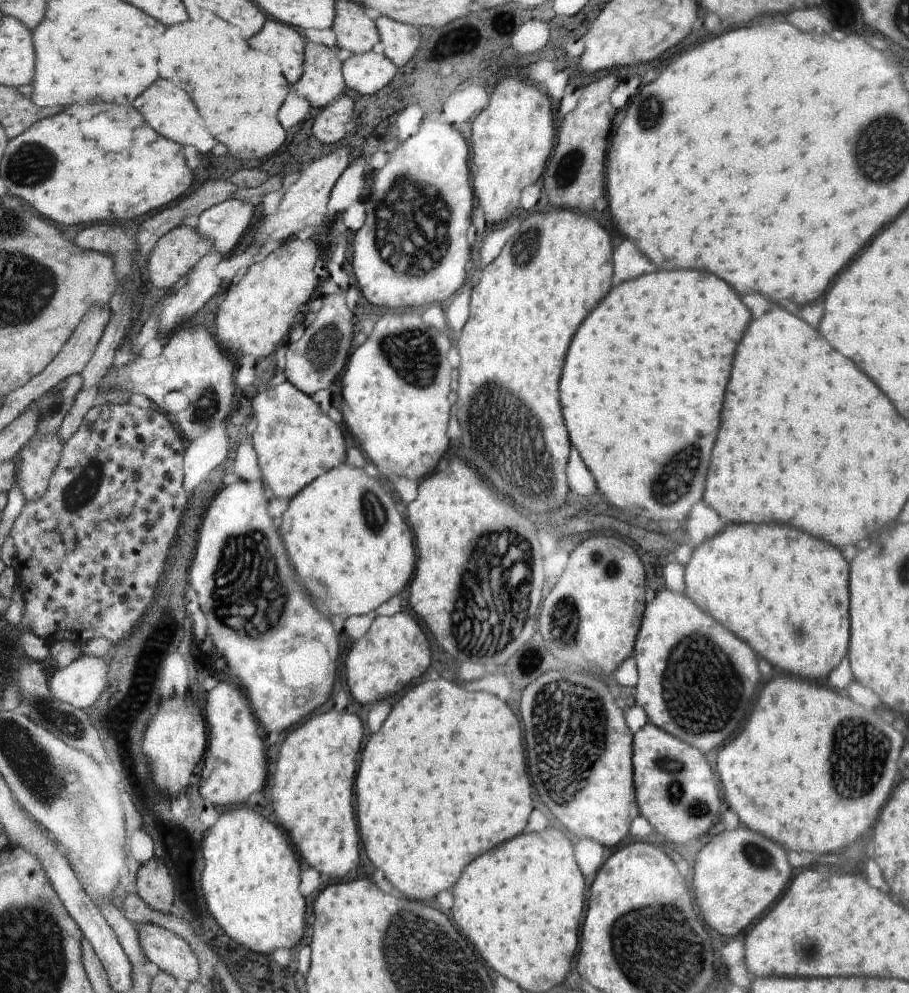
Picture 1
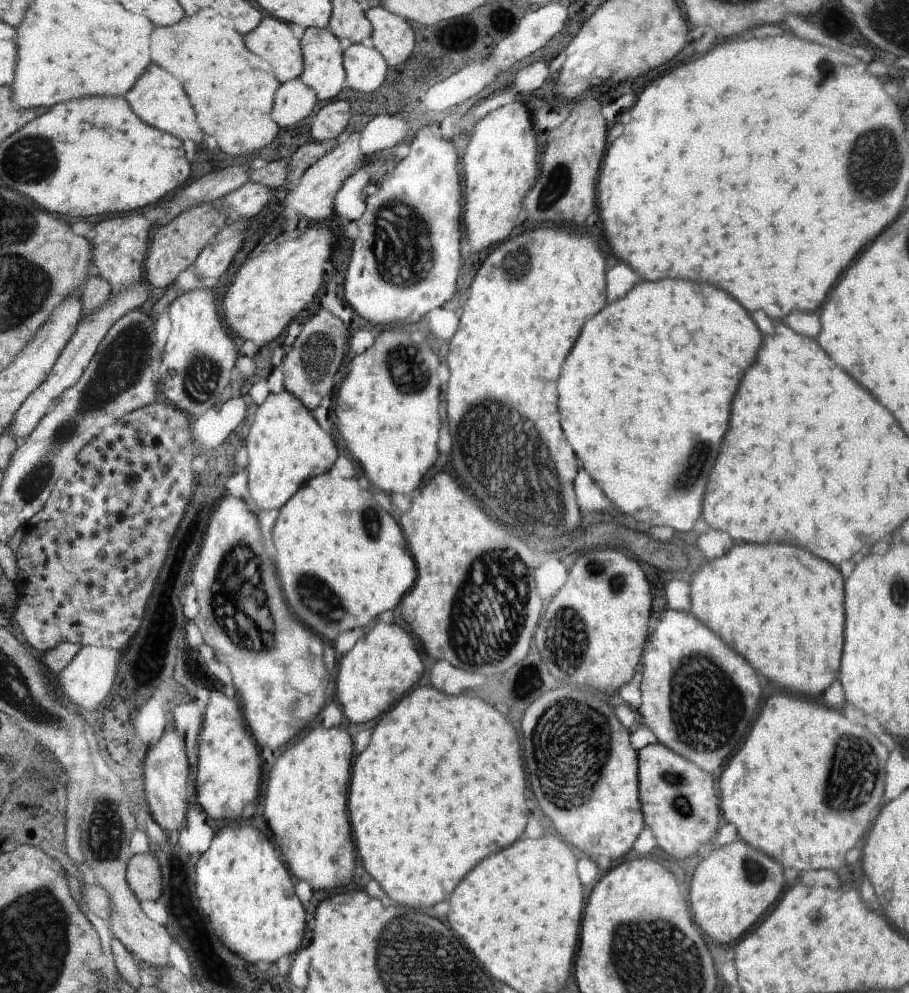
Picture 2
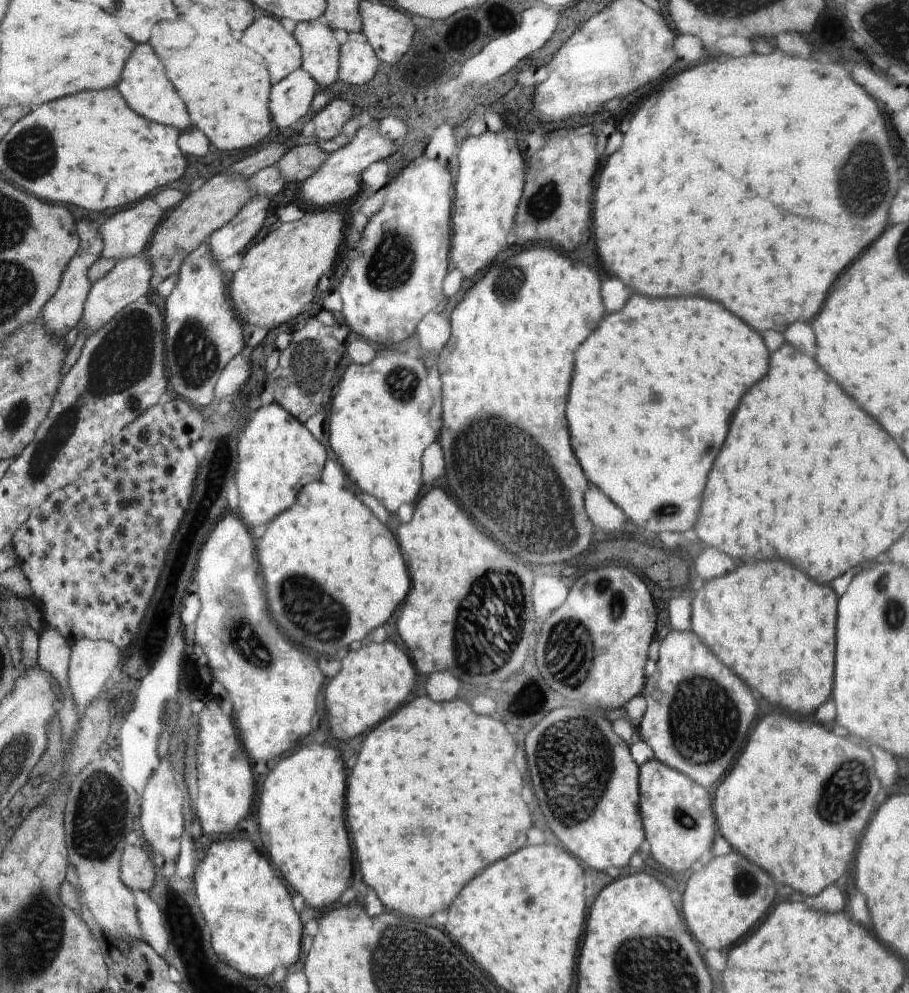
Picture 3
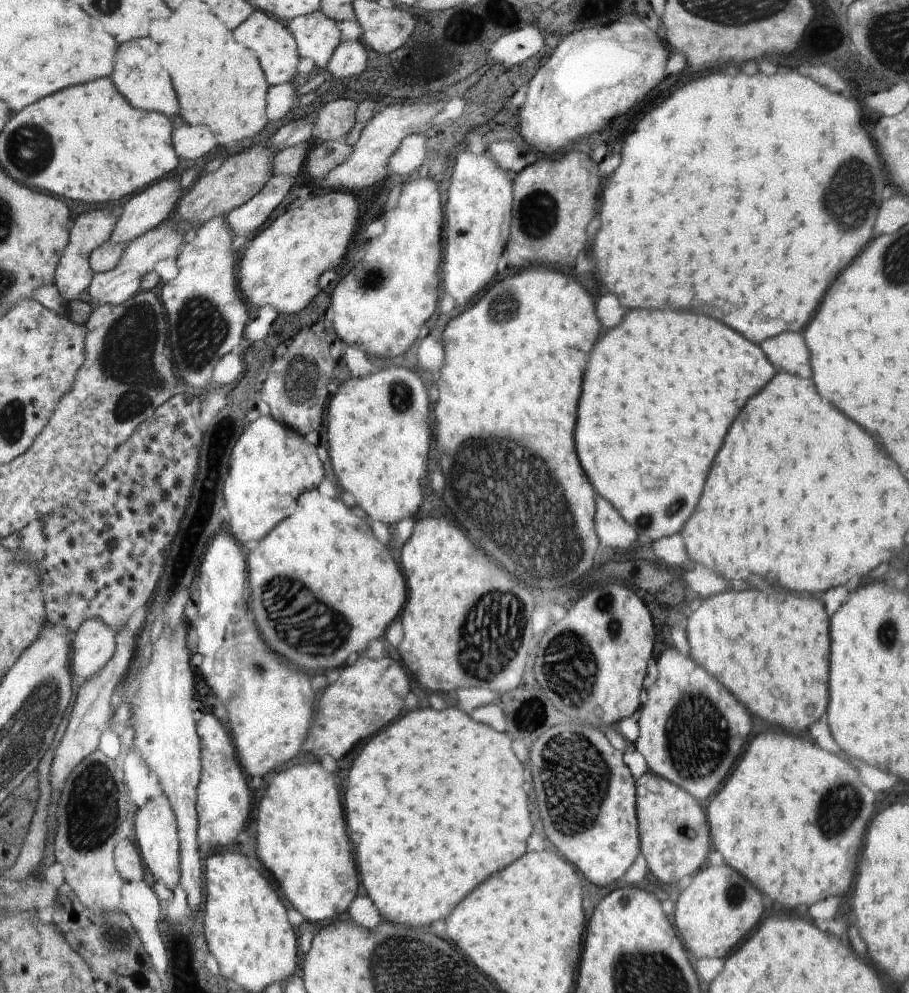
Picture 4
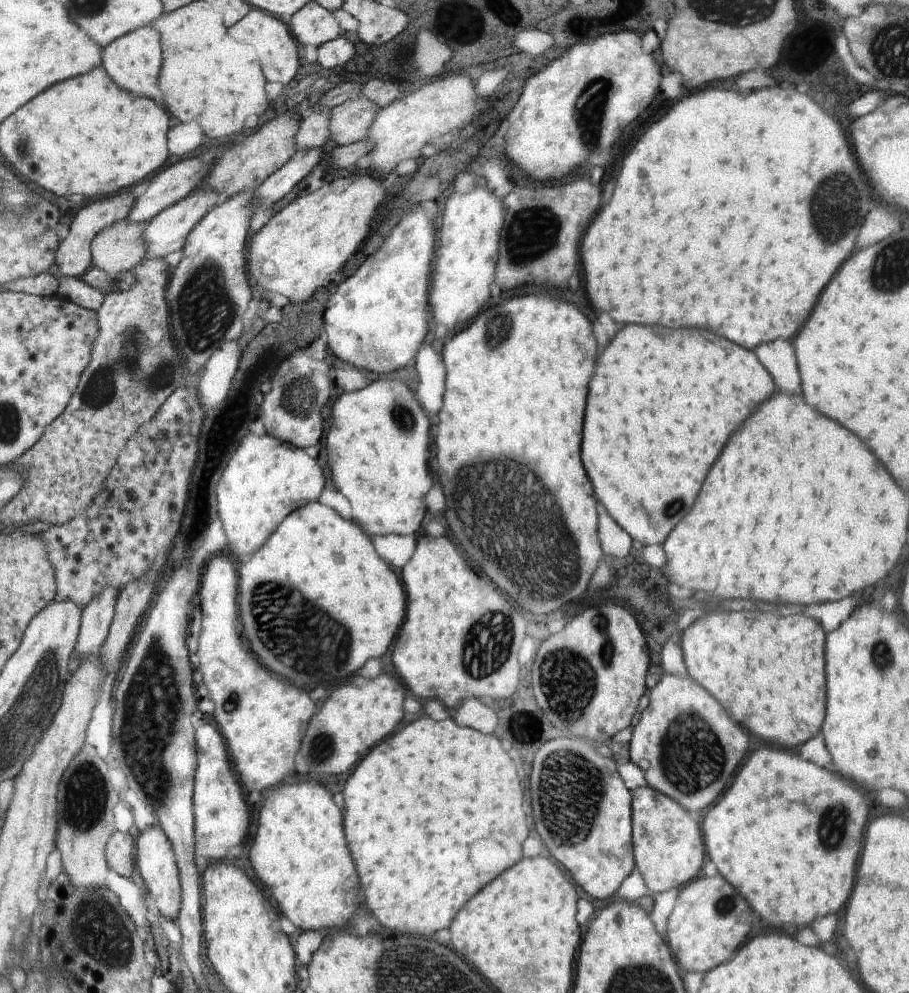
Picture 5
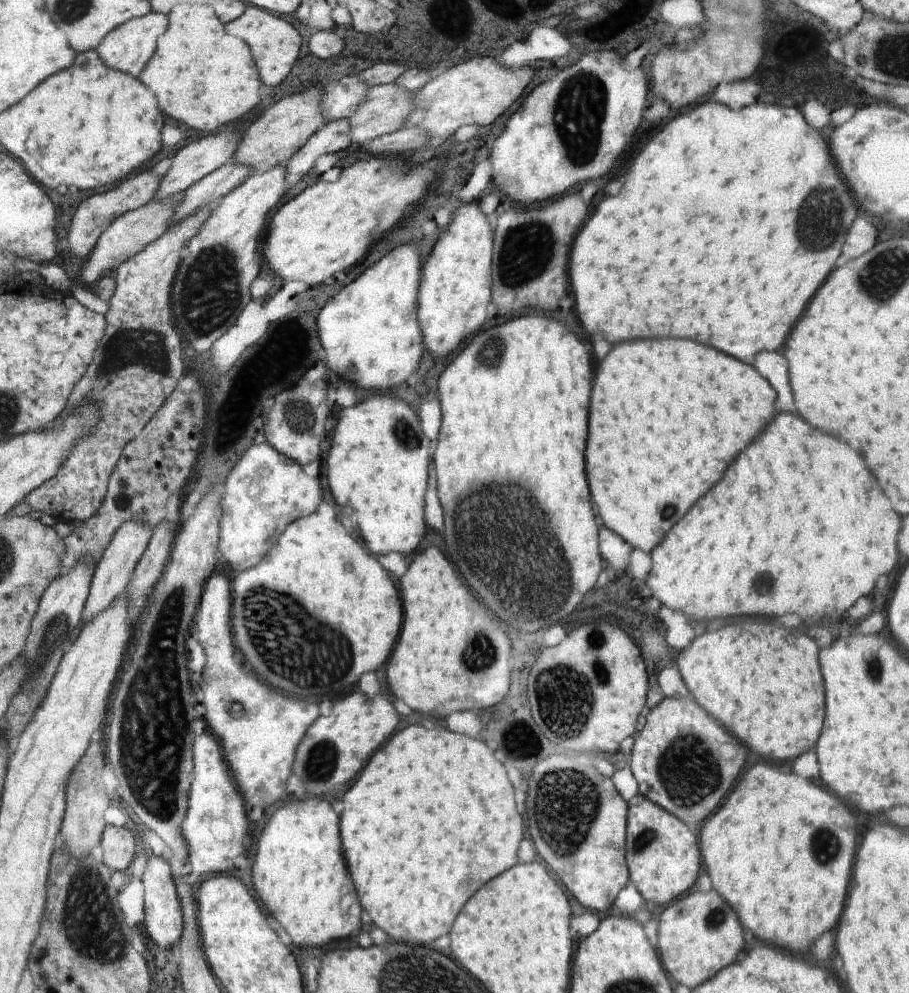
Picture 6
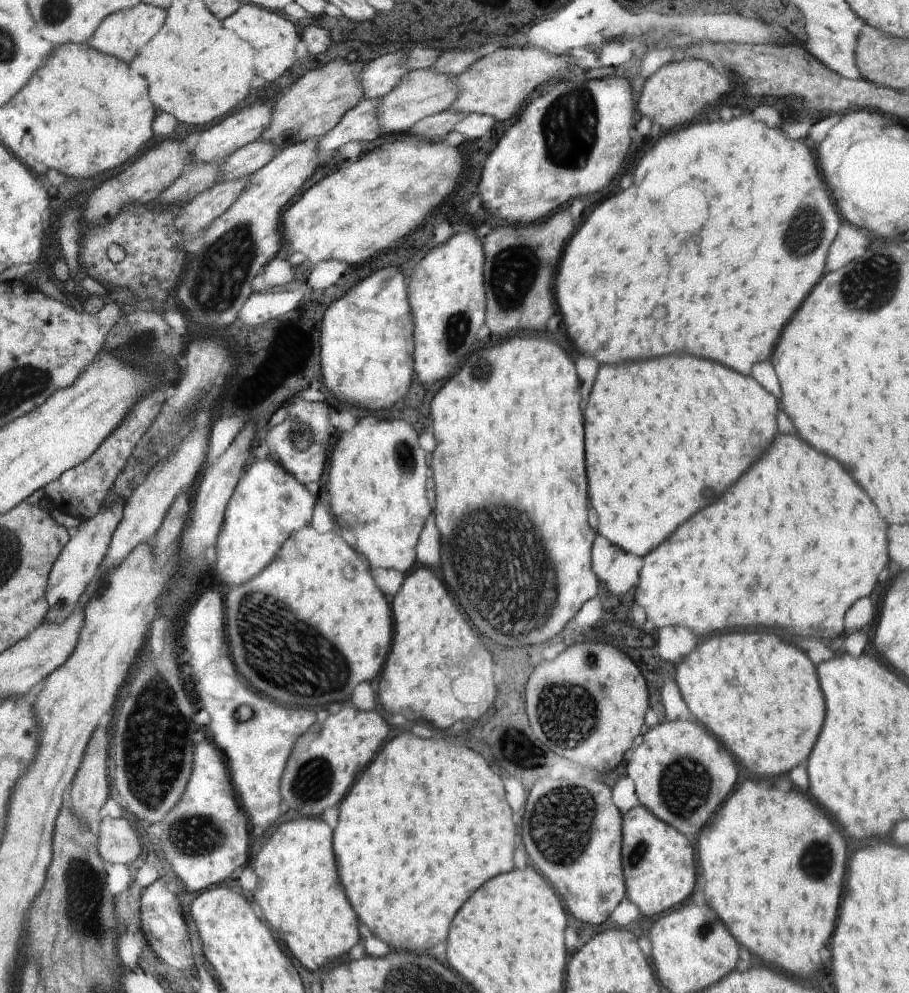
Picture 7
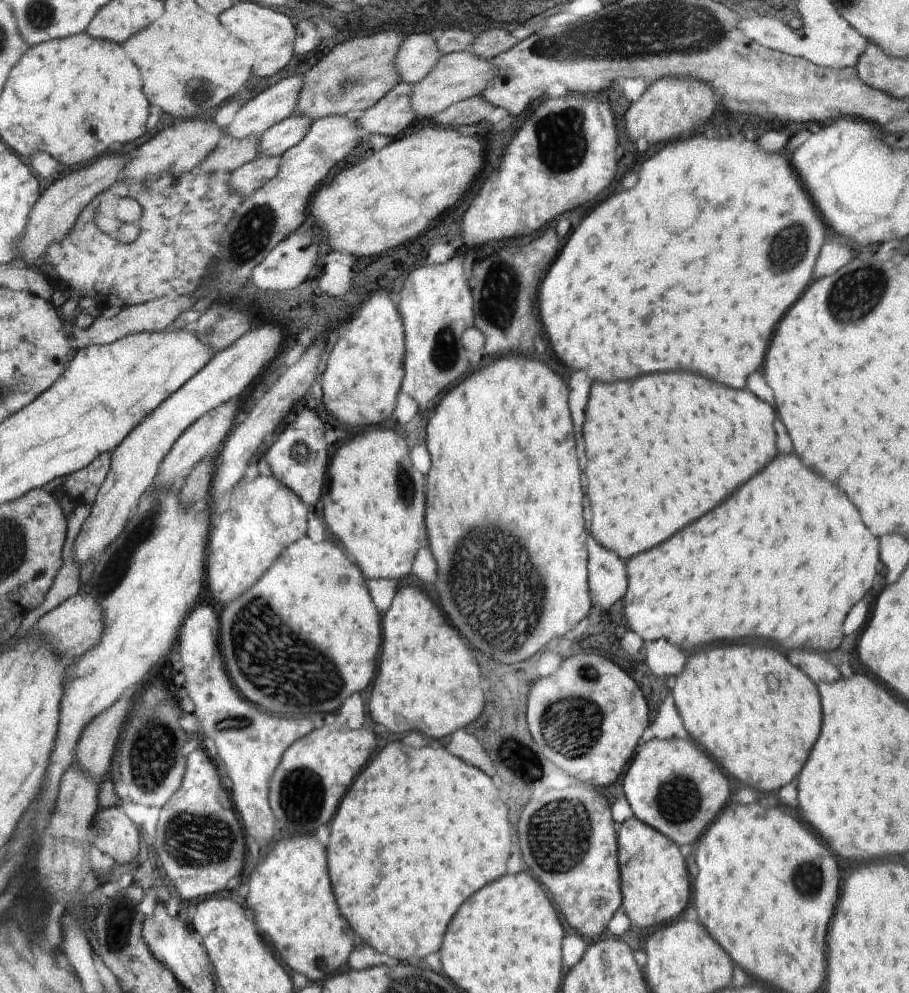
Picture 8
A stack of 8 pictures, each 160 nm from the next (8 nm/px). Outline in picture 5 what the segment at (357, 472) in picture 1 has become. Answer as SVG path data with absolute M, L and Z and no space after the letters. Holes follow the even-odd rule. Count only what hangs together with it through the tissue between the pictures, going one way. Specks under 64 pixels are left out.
M318 501L309 502L288 514L250 560L240 566L238 600L244 634L268 670L286 676L298 688L308 688L310 692L324 682L330 682L332 688L336 685L334 680L348 678L366 660L380 659L388 652L388 646L403 625L407 598L401 581L396 578L398 573L378 558L372 544L354 520L345 520Z

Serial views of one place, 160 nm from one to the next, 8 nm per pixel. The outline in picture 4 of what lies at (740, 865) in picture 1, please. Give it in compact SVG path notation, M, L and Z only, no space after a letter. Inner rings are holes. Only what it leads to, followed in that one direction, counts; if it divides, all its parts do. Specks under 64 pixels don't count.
M726 863L705 866L695 873L675 903L674 928L696 958L726 958L758 924L764 912L762 894Z

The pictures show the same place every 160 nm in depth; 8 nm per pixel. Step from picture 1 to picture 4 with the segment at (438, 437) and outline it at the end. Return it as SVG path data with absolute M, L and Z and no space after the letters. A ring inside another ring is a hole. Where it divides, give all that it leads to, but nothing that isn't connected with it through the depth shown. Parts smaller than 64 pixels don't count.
M388 368L373 375L358 378L348 375L327 403L328 444L330 462L339 486L352 494L359 512L369 522L393 525L402 519L413 518L424 500L426 492L426 464L430 454L430 390L424 387L416 371L407 368Z

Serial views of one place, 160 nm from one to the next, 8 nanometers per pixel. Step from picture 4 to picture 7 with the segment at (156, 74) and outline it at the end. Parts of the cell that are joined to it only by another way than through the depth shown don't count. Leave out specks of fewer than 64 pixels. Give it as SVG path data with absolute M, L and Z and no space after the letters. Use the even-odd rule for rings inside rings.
M140 2L140 6L134 6L130 10L118 10L118 14L110 14L102 26L98 26L98 34L94 34L94 42L88 42L96 50L102 50L102 54L114 54L116 58L126 58L130 62L136 52L162 28L166 20L166 10L148 6Z

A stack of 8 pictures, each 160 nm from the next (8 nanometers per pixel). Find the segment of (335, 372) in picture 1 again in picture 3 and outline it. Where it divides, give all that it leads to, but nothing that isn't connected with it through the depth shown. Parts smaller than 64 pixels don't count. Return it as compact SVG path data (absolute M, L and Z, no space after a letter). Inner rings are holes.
M310 318L306 326L294 334L290 346L282 350L277 368L268 376L274 395L273 403L284 407L301 423L320 412L329 398L330 382L339 362L336 351L340 346L331 332L332 328L326 328L316 318Z

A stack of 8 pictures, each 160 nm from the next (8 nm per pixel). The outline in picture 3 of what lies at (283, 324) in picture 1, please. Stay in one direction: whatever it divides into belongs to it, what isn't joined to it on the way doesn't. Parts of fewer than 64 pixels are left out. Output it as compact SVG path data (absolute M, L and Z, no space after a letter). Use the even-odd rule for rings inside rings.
M314 210L306 212L302 218L283 223L279 228L269 232L263 240L252 246L242 257L240 268L233 274L230 283L230 298L238 318L245 320L254 326L266 326L272 328L294 316L298 316L304 310L305 304L312 302L316 285L320 276L333 267L334 260L338 256L338 248L342 242L342 228L344 228L344 217L339 211Z

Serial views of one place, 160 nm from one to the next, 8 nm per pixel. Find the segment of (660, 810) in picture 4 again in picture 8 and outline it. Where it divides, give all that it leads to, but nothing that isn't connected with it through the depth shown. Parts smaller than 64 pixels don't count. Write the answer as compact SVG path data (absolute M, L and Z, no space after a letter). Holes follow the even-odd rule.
M634 816L617 827L621 907L633 924L632 929L640 931L656 924L668 925L684 912L690 900L690 874L679 846Z

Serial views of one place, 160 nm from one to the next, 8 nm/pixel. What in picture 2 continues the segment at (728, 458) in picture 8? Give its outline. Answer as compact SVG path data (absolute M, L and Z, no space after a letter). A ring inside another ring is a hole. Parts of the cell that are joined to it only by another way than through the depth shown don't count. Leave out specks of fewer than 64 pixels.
M686 280L640 282L622 300L608 304L590 322L582 326L580 338L574 344L572 352L568 354L566 364L562 366L562 376L558 380L558 392L560 392L558 408L562 416L560 422L564 428L566 440L576 452L584 470L604 490L612 506L618 506L621 513L633 516L638 522L648 524L648 527L664 525L683 533L694 528L695 522L702 518L704 488L706 488L710 470L716 462L716 456L720 452L722 438L728 430L732 396L736 394L738 384L744 376L742 372L746 372L756 362L760 344L762 344L762 336L760 336L759 328L754 324L753 318L748 316L748 312L734 298L730 298L730 294L710 284L698 284L698 282L686 282Z

